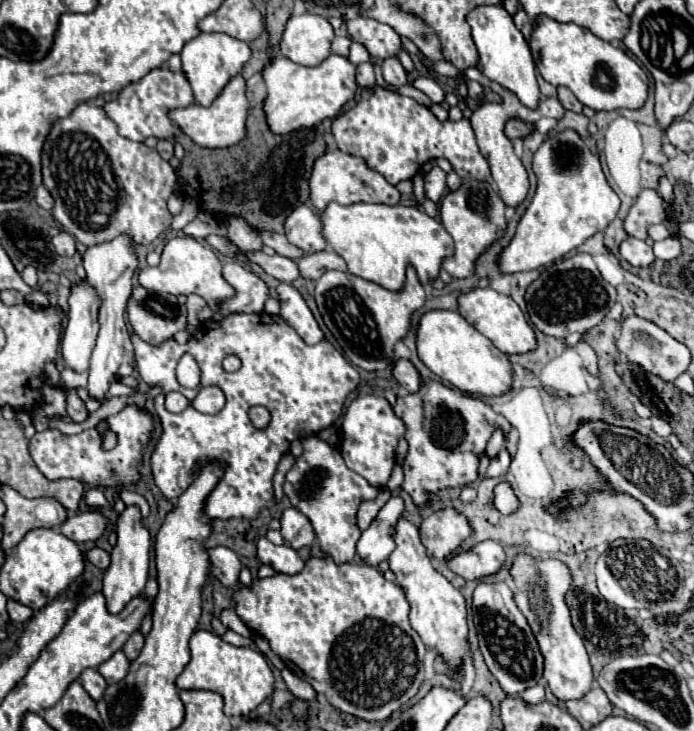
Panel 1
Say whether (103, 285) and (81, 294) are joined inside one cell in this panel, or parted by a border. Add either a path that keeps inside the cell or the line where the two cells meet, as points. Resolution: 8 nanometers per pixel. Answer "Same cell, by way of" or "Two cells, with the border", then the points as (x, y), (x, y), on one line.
Two cells, with the border (84, 281), (85, 284), (91, 286), (92, 291), (96, 293), (96, 297), (99, 297), (100, 300), (94, 348)

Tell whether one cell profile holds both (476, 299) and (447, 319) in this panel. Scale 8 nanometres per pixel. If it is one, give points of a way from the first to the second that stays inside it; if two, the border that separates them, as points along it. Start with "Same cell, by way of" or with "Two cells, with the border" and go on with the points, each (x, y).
Two cells, with the border (458, 311), (469, 324), (472, 324), (483, 336), (486, 336), (501, 352), (508, 355)

